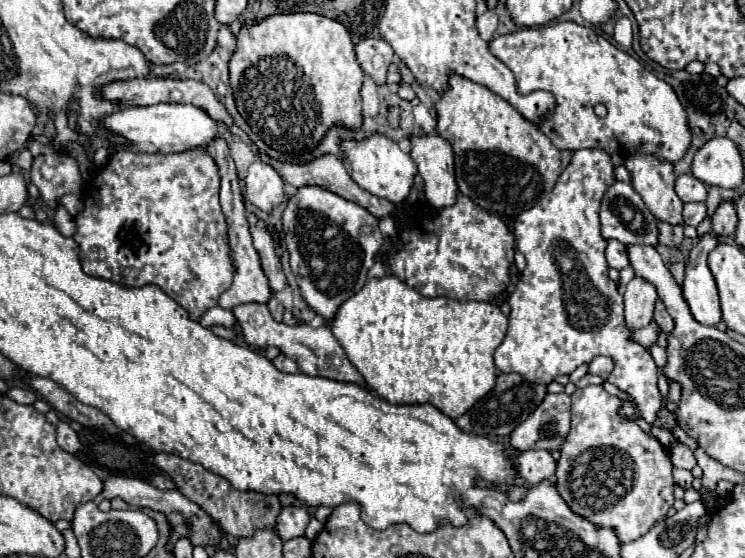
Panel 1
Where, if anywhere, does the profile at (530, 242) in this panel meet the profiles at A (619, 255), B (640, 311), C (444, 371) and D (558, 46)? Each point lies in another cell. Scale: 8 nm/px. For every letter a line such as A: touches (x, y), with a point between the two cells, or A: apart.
A: touches (605, 255)
B: touches (623, 312)
C: touches (499, 345)
D: touches (593, 148)

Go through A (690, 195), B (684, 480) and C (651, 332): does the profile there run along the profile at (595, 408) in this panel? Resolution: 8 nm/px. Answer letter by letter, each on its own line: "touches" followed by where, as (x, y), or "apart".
A: apart
B: touches (672, 476)
C: apart

